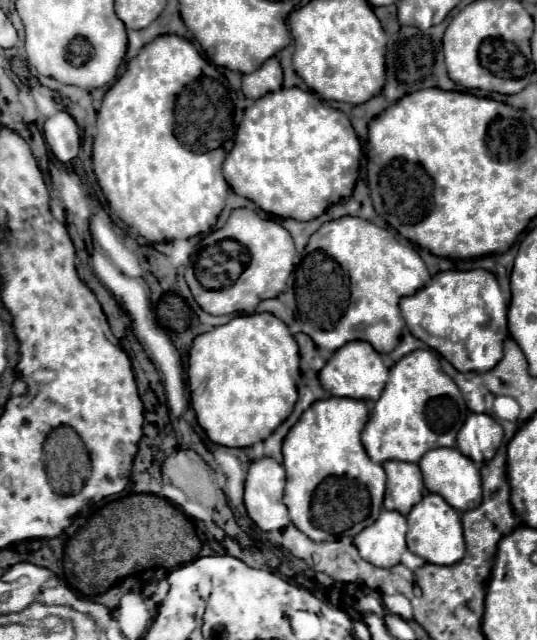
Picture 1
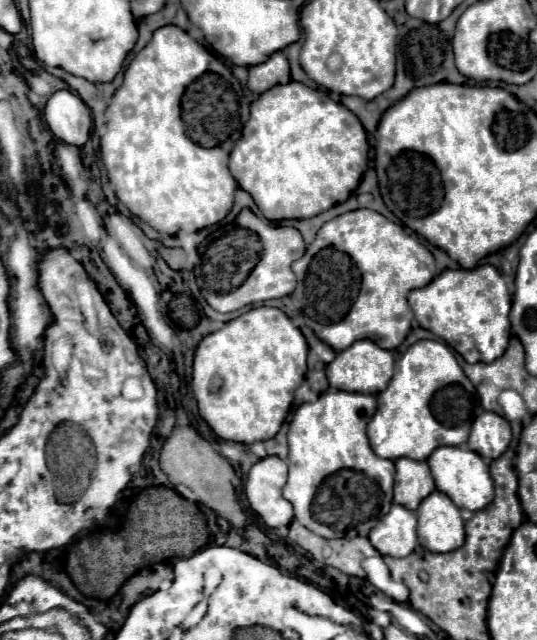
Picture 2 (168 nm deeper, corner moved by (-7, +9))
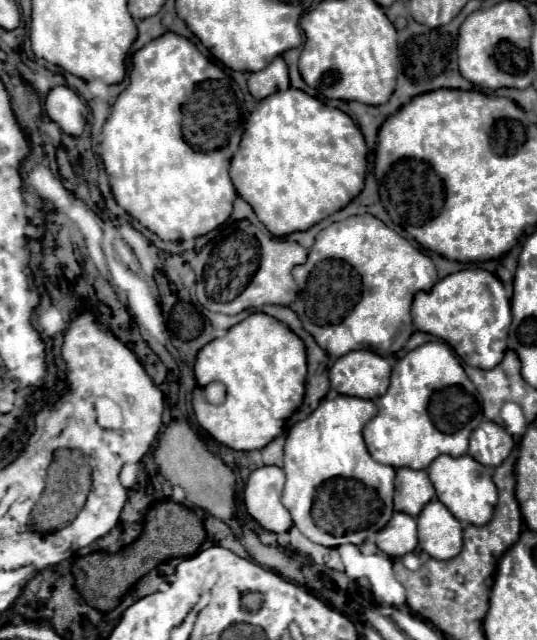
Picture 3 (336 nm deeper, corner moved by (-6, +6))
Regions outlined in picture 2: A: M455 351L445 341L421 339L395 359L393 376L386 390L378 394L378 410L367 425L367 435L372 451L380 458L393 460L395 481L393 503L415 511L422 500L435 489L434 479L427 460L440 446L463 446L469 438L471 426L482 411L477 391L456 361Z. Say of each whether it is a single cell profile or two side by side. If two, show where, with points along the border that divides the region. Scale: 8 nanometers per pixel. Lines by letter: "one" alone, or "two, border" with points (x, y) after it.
A: two, border (395, 461), (398, 457), (403, 456), (426, 461)

